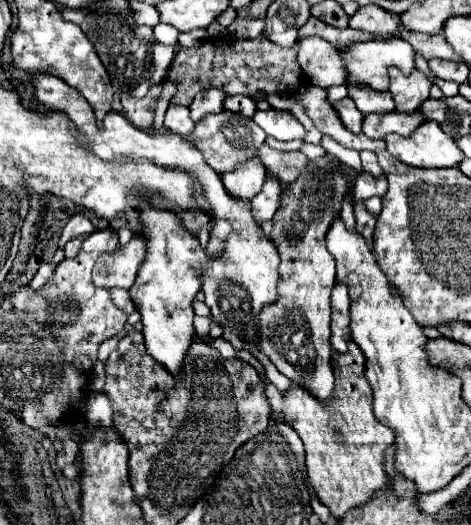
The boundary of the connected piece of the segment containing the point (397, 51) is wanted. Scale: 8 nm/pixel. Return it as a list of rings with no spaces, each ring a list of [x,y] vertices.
[[[392,36],[392,40],[366,40],[340,56],[348,68],[350,82],[368,84],[378,92],[388,90],[390,66],[400,68],[404,76],[414,68],[414,52],[410,44],[398,36]]]

